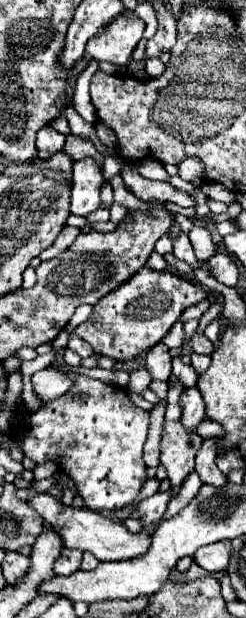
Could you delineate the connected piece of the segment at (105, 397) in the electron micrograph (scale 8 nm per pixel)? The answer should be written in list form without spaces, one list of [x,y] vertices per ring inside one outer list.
[[[70,374],[76,378],[76,386],[64,398],[56,398],[56,402],[44,404],[42,410],[30,414],[32,428],[28,434],[22,438],[22,452],[26,458],[34,460],[36,464],[54,460],[64,472],[72,476],[72,480],[78,486],[78,492],[84,500],[84,504],[92,510],[96,508],[122,508],[140,494],[142,484],[148,480],[146,476],[146,464],[142,460],[142,446],[146,442],[148,434],[148,424],[150,424],[150,414],[130,400],[128,392],[118,386],[110,386],[86,376]]]

